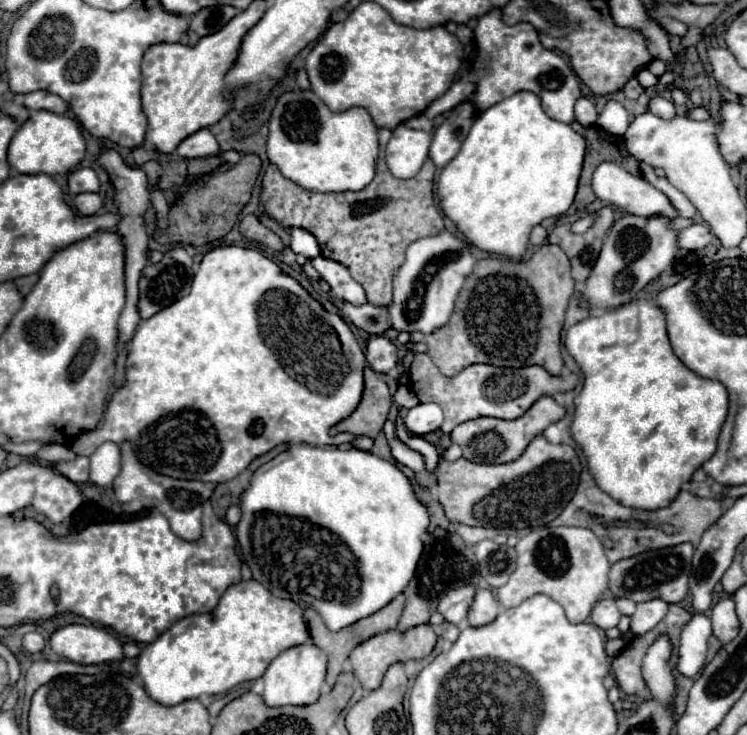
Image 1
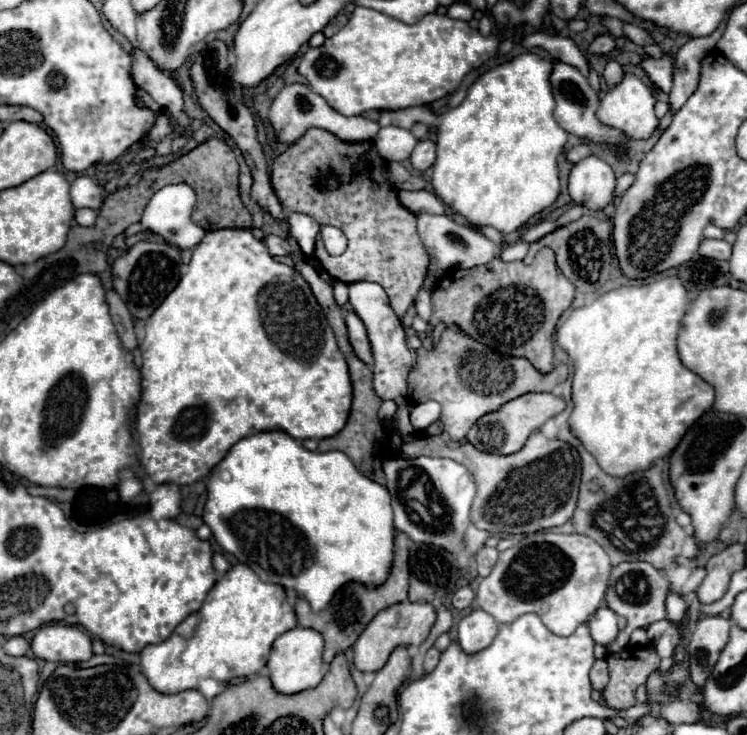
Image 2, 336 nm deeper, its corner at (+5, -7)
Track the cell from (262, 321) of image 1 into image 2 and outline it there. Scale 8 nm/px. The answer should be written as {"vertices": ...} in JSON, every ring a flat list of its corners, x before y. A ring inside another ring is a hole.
{"vertices":[[219,229,219,231,209,231,203,241,195,247,193,257,189,261,189,271,183,275,179,281,179,287,167,295,167,299,159,305,159,311,151,315,145,323,145,339,139,345,141,349,141,401,137,405,137,417,135,417,135,433,137,441,141,447,141,463,145,467,145,473,155,481,155,483,177,483,177,485,191,485,211,473,211,469,229,453,229,449,255,433,261,431,283,431,291,435,293,439,325,439,337,435,349,417,351,409,351,399,353,399,353,389,351,389,351,379,349,379,349,369,347,363,337,347,335,335,317,303,313,297,307,281,293,269,287,267,279,261,275,261,265,243,261,239,255,239,249,229],[233,399,243,399,243,401,253,401,255,405,261,407,259,419,231,419,231,405]]}

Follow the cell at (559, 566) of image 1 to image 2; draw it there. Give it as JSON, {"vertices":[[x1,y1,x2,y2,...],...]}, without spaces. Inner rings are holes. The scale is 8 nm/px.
{"vertices":[[539,531,533,535,527,535,521,543,517,543,515,547,499,555,499,561,495,563,491,575,479,583,477,605,489,615,493,615,497,623,511,623,523,613,537,613,551,633,567,637,579,625,587,623,587,619,599,609,605,597,609,573,611,573,609,555,595,539,587,535,579,535,579,533,569,535,569,533]]}

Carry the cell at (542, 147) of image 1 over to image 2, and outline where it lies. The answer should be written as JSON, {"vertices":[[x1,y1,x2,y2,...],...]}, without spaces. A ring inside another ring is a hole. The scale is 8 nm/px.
{"vertices":[[519,55,509,63,503,63,485,75,481,75,467,91,463,103,449,109,437,119,437,161,433,165,431,185,435,195,461,213,475,227,495,227,501,233,513,233,533,215,551,207,561,191,557,157,561,155,567,133,555,123,549,73,551,61,539,55]]}

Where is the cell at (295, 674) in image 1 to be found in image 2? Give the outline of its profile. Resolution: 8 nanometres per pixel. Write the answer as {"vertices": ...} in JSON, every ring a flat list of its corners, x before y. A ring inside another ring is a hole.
{"vertices":[[295,627,295,629,283,633,279,639,275,639,271,657,267,663,269,679,271,679,273,687,283,695,293,695,299,691,315,689,323,679,321,653,323,653,323,637,317,631,311,631,305,627]]}

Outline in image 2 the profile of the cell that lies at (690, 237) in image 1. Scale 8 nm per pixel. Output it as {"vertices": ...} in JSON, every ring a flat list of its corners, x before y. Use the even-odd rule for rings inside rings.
{"vertices":[[703,239,699,245,699,255,709,259,729,259,731,245,723,239]]}

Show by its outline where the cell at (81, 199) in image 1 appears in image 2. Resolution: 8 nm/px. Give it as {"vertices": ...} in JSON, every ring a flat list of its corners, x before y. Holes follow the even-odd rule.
{"vertices":[[77,209,75,211,75,221,83,227,91,227,95,223,95,219,97,219,97,211,93,211,93,209]]}

